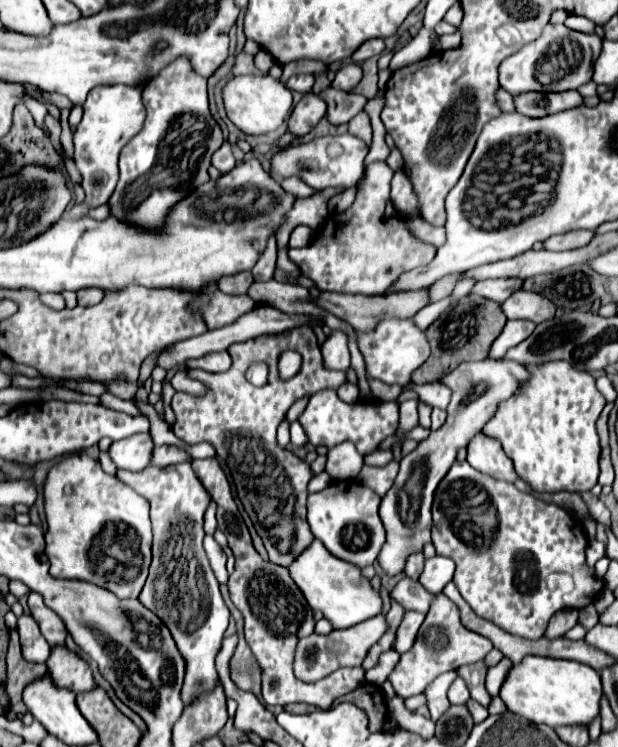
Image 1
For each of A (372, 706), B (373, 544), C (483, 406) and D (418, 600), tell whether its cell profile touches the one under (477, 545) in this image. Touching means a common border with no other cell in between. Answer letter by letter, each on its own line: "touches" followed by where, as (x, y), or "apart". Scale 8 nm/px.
A: apart
B: apart
C: touches (433, 500)
D: apart

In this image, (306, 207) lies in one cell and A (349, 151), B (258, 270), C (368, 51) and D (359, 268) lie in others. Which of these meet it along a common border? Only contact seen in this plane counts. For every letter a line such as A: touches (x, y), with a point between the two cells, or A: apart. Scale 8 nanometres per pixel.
A: touches (330, 188)
B: touches (276, 241)
C: apart
D: touches (323, 224)

